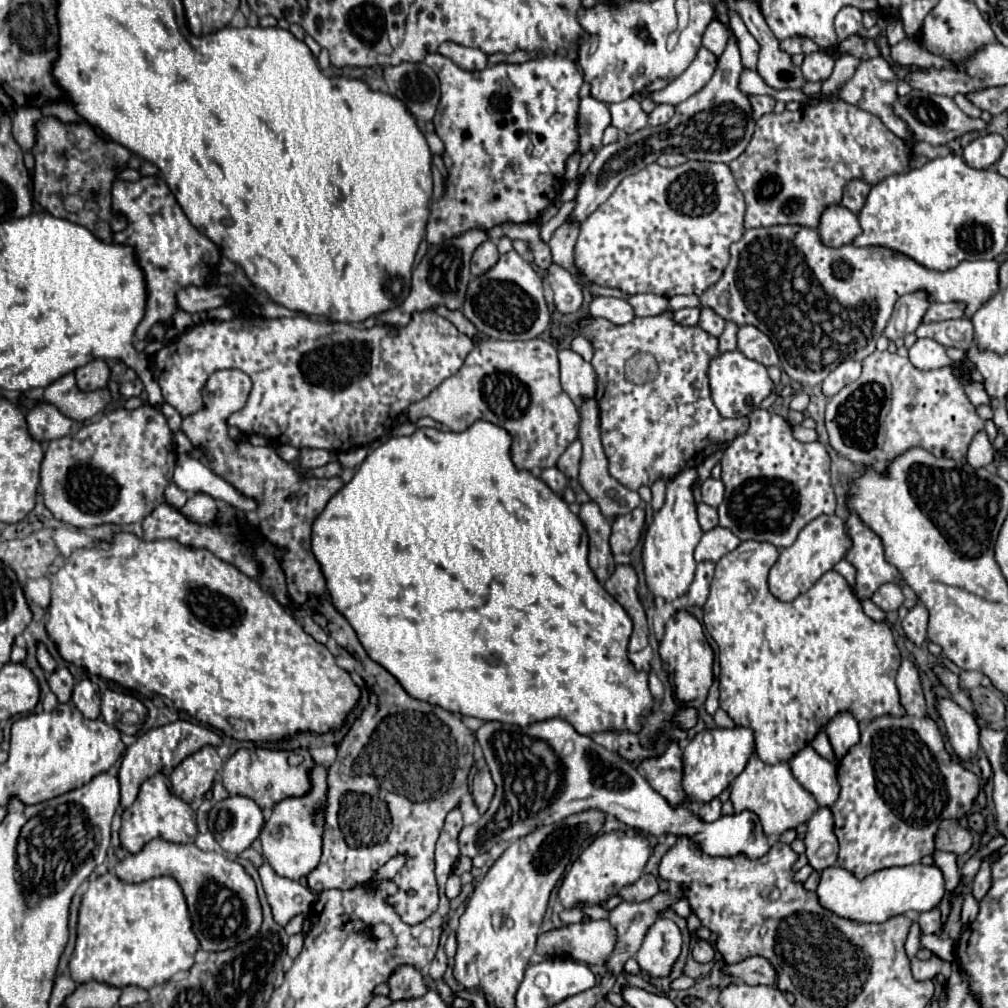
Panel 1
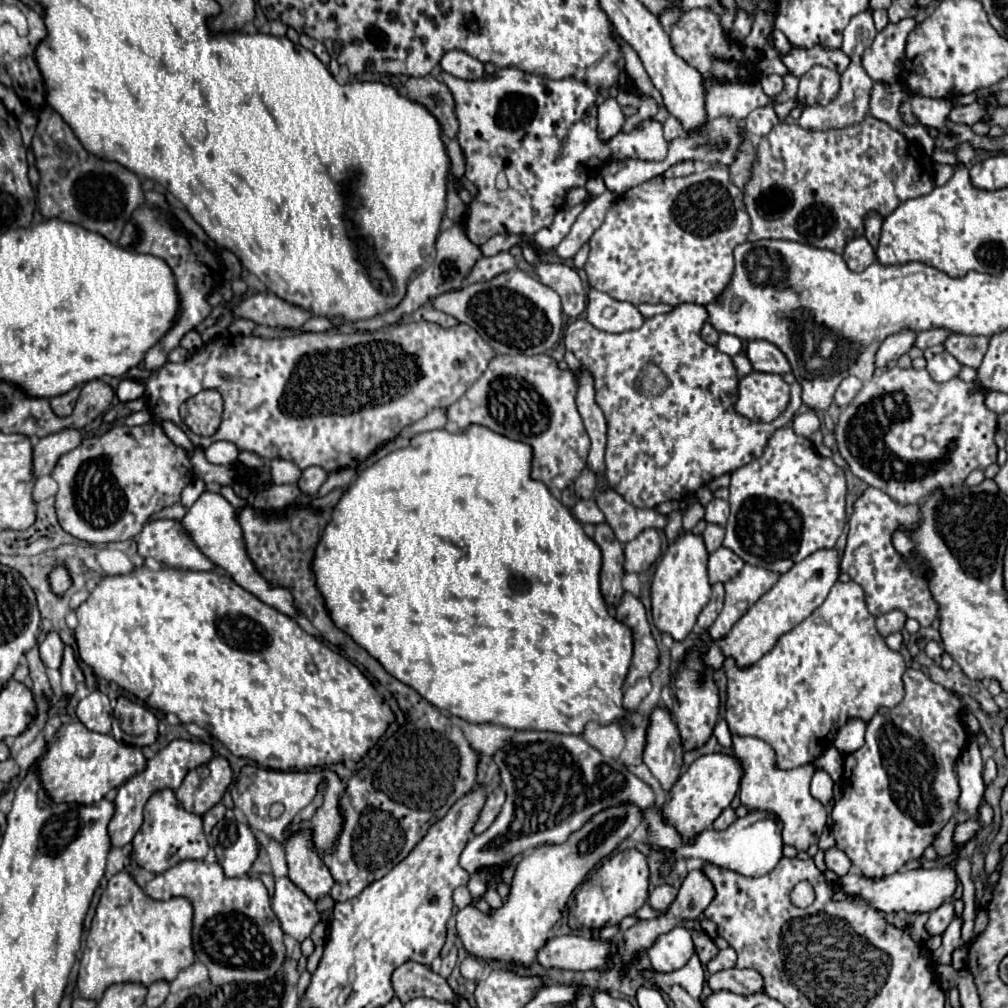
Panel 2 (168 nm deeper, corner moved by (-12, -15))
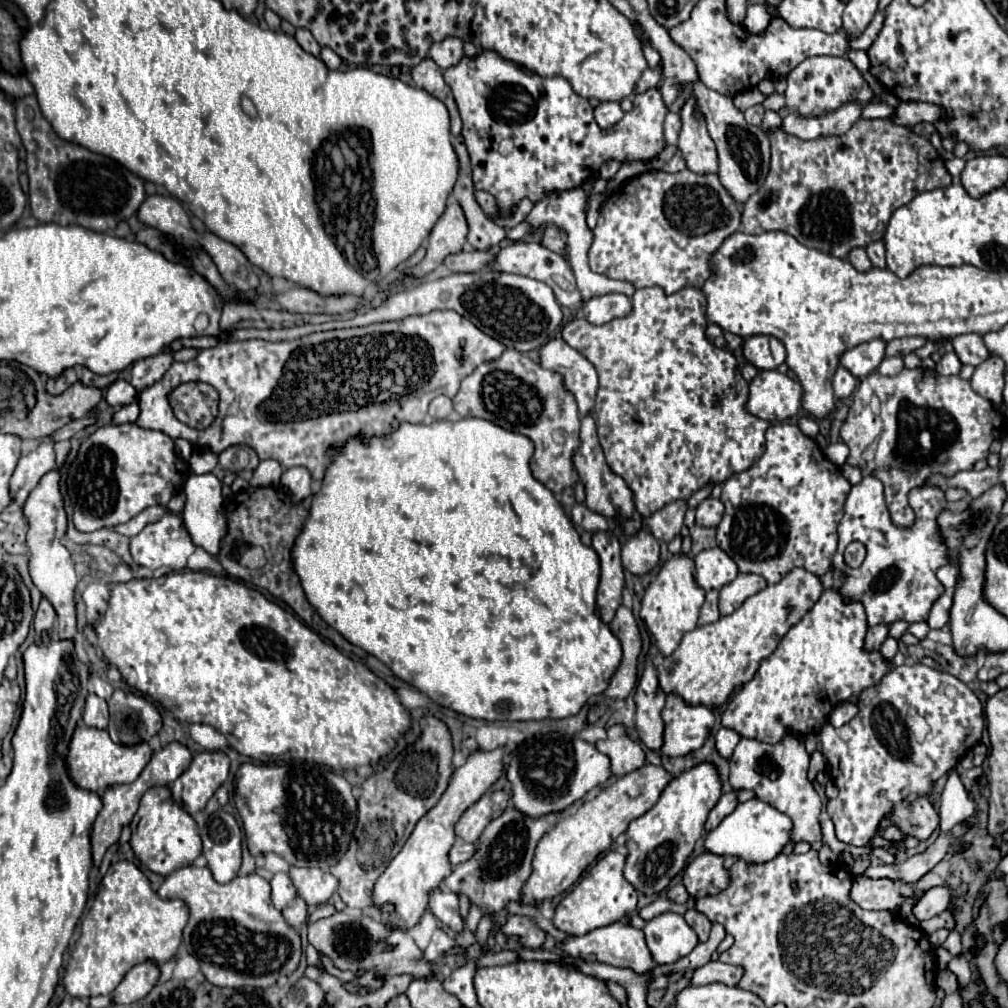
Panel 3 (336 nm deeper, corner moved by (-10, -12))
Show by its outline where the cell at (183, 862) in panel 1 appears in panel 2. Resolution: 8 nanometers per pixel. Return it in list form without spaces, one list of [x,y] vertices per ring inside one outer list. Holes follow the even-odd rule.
[[[183,860],[147,882],[145,892],[155,900],[183,896],[193,904],[195,960],[207,966],[215,986],[231,982],[263,982],[283,966],[285,944],[279,918],[271,910],[271,897],[259,878],[227,878],[223,868],[203,860]]]

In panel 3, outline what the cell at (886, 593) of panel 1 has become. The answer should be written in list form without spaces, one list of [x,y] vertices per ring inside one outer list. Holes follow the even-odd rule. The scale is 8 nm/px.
[[[875,625],[875,627],[869,627],[867,637],[865,637],[865,647],[867,647],[867,649],[879,649],[887,635],[889,635],[889,625]]]

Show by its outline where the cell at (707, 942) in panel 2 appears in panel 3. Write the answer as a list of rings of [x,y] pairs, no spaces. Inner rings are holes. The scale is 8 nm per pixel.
[[[689,909],[689,911],[685,911],[683,919],[685,919],[685,921],[687,921],[687,925],[697,933],[697,937],[699,937],[699,941],[701,941],[701,943],[705,943],[705,941],[709,939],[711,921],[709,921],[703,913],[699,913],[697,909]]]

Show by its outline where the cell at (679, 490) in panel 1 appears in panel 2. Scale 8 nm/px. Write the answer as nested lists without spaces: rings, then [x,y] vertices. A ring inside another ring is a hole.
[[[685,532],[669,544],[667,552],[659,560],[651,584],[651,618],[659,632],[669,634],[675,642],[683,642],[693,630],[699,612],[705,608],[711,596],[711,584],[707,582],[707,550],[701,536]]]

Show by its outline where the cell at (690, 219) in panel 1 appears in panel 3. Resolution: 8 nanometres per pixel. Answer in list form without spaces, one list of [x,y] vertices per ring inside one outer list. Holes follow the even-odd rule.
[[[685,169],[671,175],[665,171],[645,171],[643,175],[621,183],[603,203],[593,231],[593,245],[589,249],[589,267],[611,279],[627,281],[635,289],[657,285],[665,295],[673,295],[685,287],[701,289],[713,273],[713,253],[727,237],[737,233],[739,227],[741,207],[733,197],[729,197],[729,191],[721,185],[717,173],[699,175]]]

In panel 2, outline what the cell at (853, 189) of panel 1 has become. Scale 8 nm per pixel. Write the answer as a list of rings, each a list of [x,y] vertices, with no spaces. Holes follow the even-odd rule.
[[[871,212],[871,214],[867,216],[867,220],[865,220],[865,238],[869,240],[869,244],[871,244],[873,248],[877,248],[877,244],[879,244],[881,222],[883,222],[883,218],[881,218],[877,212]]]

